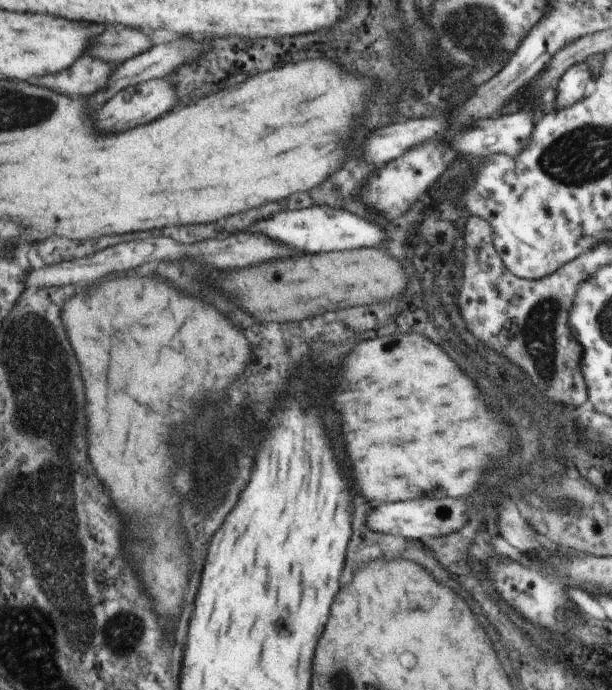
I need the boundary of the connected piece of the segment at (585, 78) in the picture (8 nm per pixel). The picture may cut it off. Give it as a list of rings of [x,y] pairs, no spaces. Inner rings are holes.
[[[575,64],[571,66],[559,80],[555,88],[555,102],[557,108],[571,106],[583,98],[585,86],[589,82],[589,70],[585,64]]]

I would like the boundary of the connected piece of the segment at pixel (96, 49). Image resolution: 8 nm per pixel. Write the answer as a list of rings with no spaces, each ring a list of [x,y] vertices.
[[[121,28],[121,30],[107,30],[105,34],[97,36],[91,42],[91,56],[107,60],[113,65],[120,65],[130,58],[151,48],[151,42],[137,30]]]

